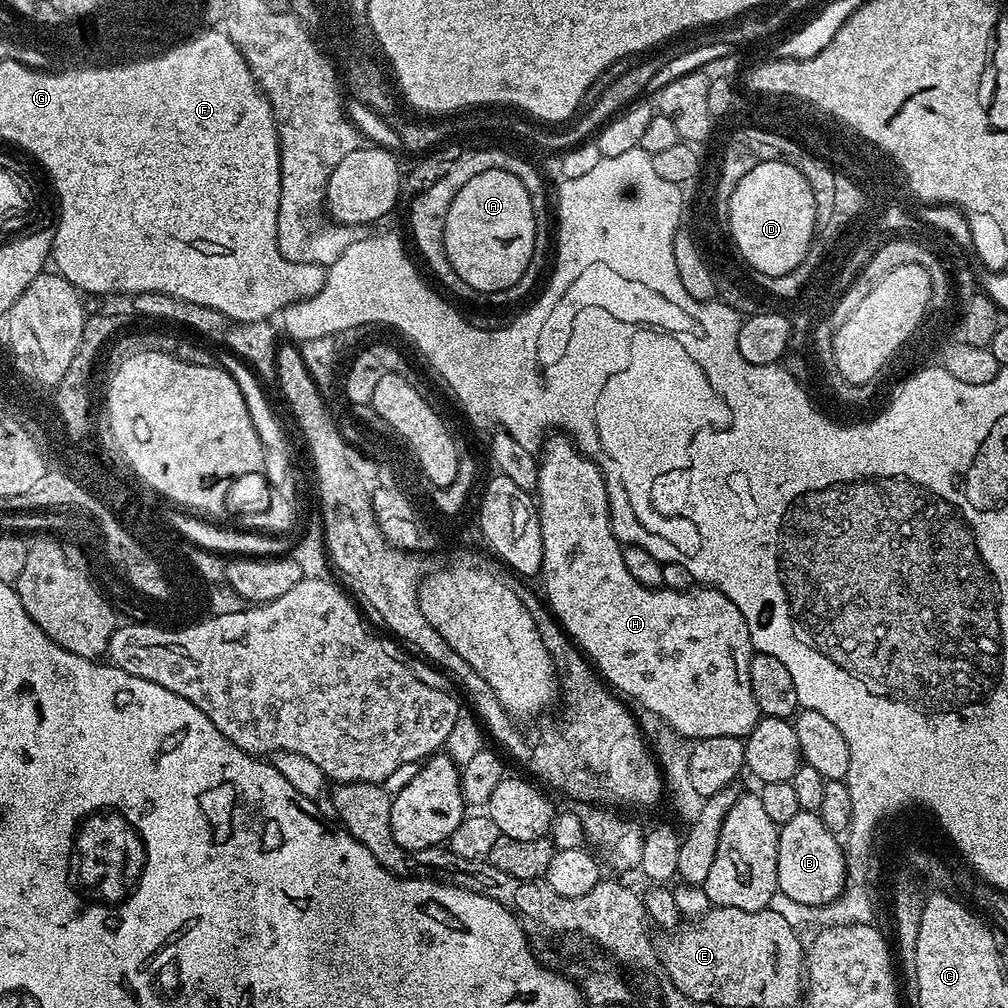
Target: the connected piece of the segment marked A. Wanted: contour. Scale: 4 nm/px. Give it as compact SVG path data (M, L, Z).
M486 170L478 174L478 178L470 178L470 182L458 190L458 198L454 198L450 214L446 214L444 249L448 261L458 274L461 285L473 287L474 290L498 291L514 286L530 264L534 240L535 216L530 194L526 194L526 186L522 186L522 182L506 170Z

